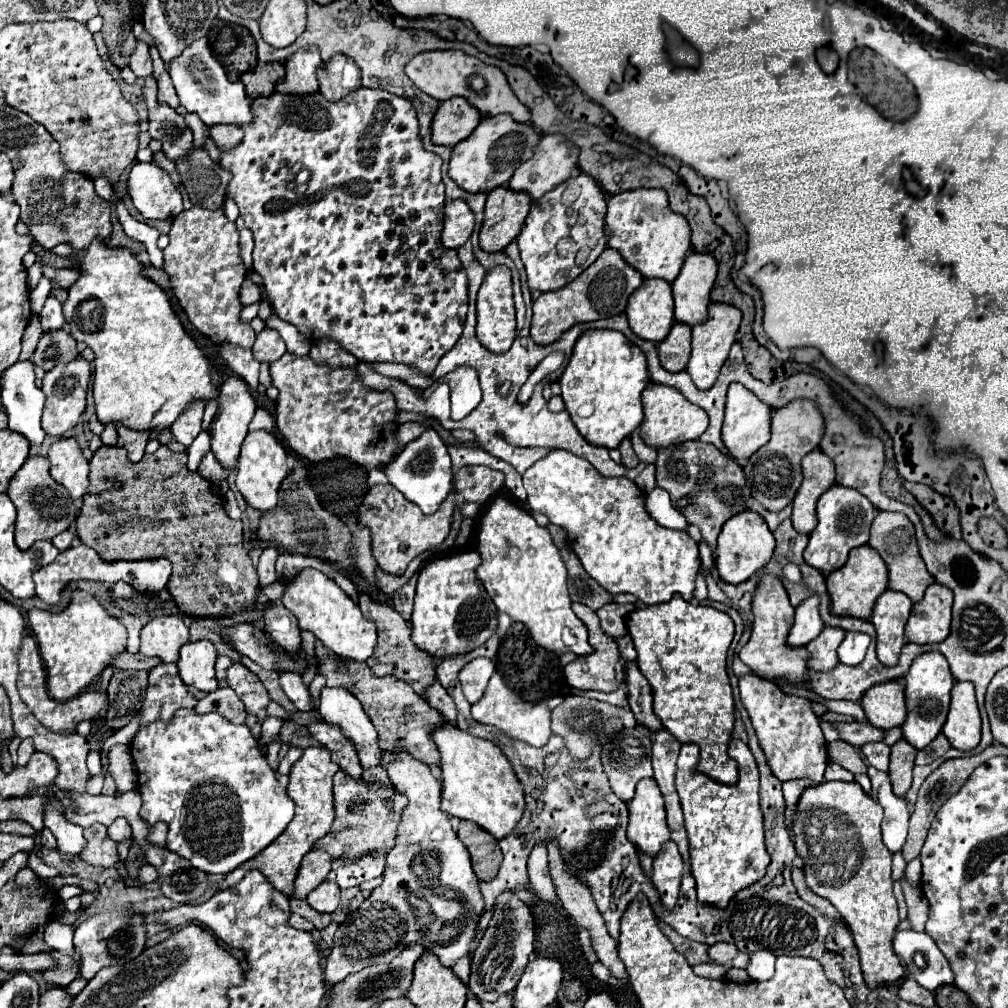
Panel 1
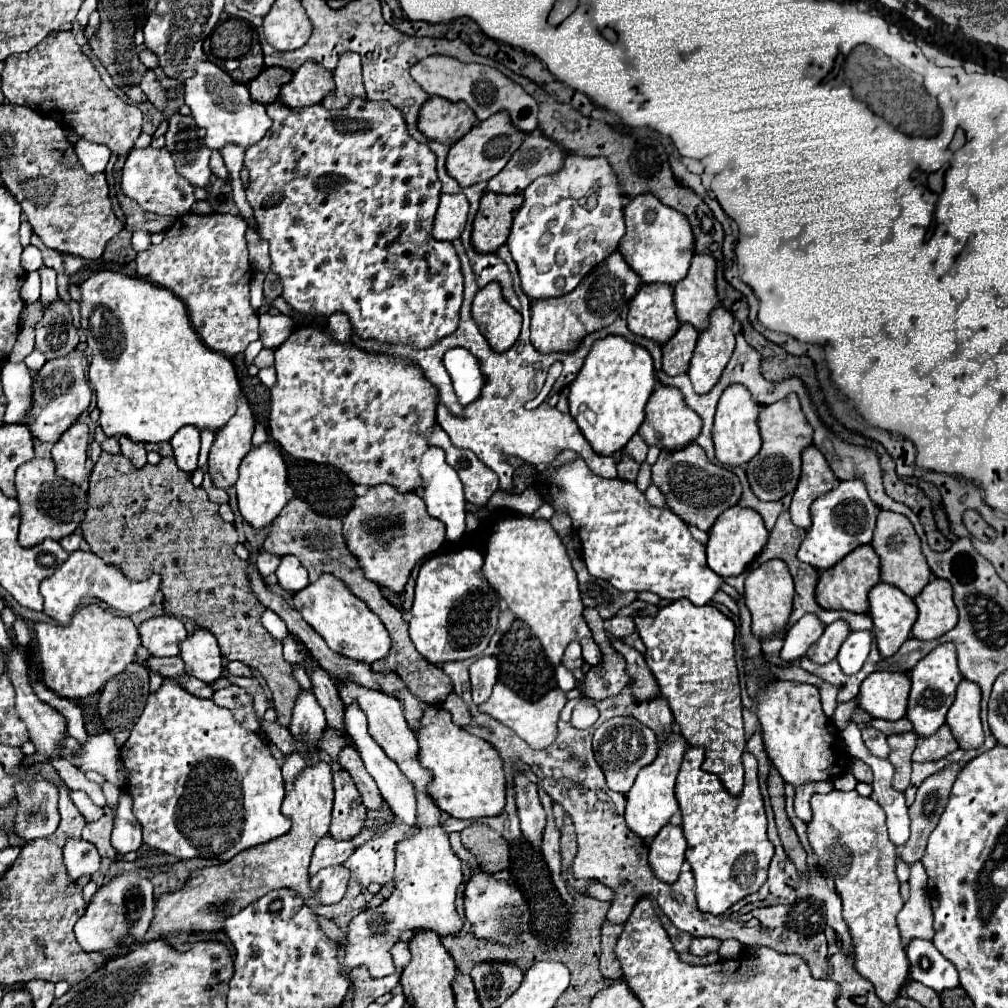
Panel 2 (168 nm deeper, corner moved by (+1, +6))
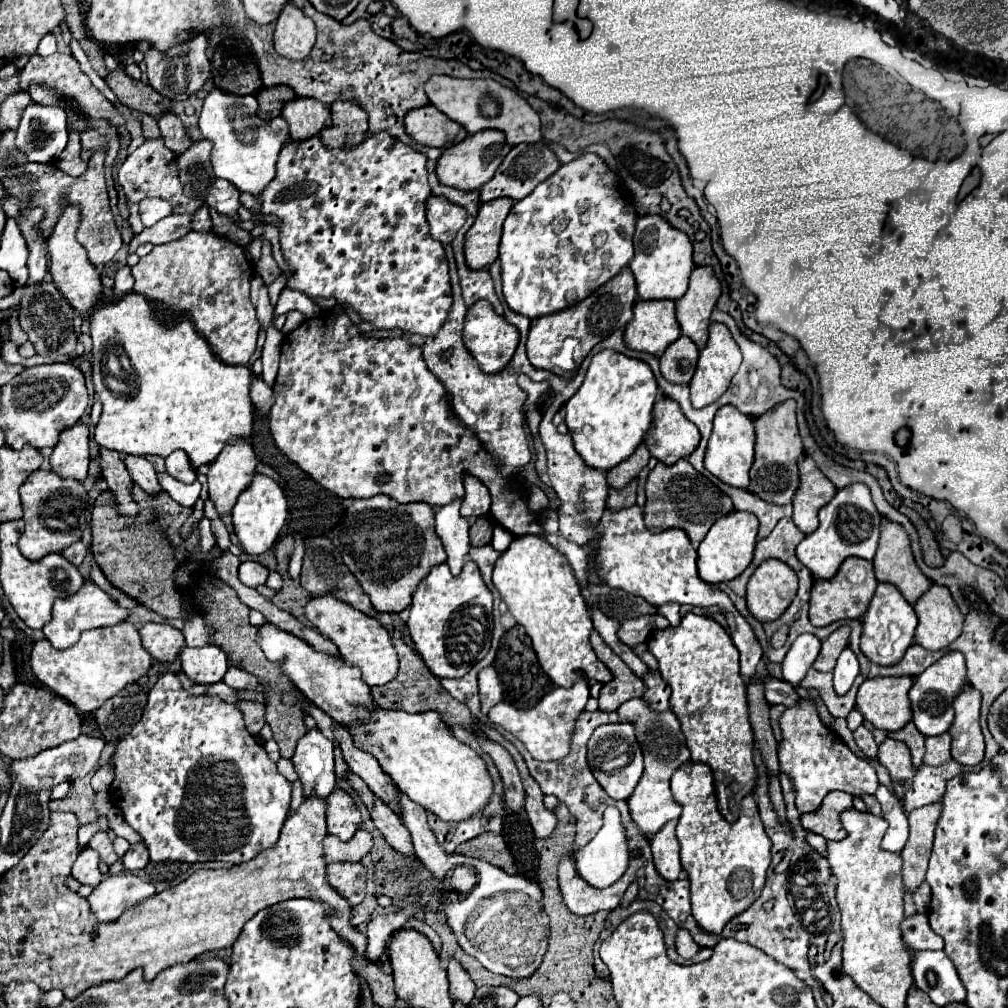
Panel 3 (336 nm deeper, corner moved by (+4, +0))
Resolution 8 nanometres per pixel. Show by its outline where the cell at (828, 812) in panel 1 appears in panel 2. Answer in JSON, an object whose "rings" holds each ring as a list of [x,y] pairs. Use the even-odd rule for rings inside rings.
{"rings":[[[836,788],[828,794],[812,794],[810,806],[812,806],[812,820],[808,822],[806,834],[816,854],[820,872],[826,878],[834,880],[836,892],[842,898],[842,916],[850,926],[852,944],[854,944],[854,962],[858,966],[858,972],[862,972],[864,978],[874,984],[876,994],[882,1002],[892,1002],[898,996],[900,986],[908,978],[908,958],[904,954],[904,946],[896,926],[896,914],[902,910],[904,902],[900,898],[898,892],[900,882],[894,872],[896,846],[888,840],[884,810],[872,798],[864,798],[856,790],[842,792]]]}

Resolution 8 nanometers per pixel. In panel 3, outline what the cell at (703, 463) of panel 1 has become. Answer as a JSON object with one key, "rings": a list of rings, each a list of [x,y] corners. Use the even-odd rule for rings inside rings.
{"rings":[[[685,458],[673,466],[665,466],[659,462],[647,476],[645,492],[647,492],[647,504],[643,508],[645,526],[649,530],[679,528],[689,536],[693,544],[699,544],[719,518],[733,512],[731,500],[705,476],[695,472]]]}

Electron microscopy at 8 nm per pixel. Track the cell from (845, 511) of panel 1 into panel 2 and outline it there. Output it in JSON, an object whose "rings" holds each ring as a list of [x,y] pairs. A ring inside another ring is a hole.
{"rings":[[[862,480],[838,482],[836,488],[822,494],[812,504],[812,526],[798,550],[798,560],[814,566],[816,570],[826,570],[838,564],[854,548],[868,544],[872,540],[878,506],[870,500]]]}

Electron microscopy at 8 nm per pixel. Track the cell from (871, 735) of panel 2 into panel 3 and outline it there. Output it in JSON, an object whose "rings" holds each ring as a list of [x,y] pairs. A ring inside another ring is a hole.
{"rings":[[[859,726],[855,732],[853,732],[853,738],[855,738],[855,744],[861,748],[861,752],[869,758],[875,758],[877,756],[877,744],[873,740],[873,734],[865,728],[865,726]]]}

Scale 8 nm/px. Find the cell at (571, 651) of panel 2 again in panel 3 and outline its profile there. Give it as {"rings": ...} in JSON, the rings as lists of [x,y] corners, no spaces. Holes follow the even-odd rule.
{"rings":[[[577,680],[571,688],[555,688],[553,692],[545,694],[543,700],[529,708],[529,710],[517,710],[509,702],[499,702],[489,712],[489,720],[517,736],[529,750],[529,754],[535,760],[563,760],[569,754],[571,748],[571,736],[575,732],[575,720],[585,710],[585,704],[589,700],[589,686],[585,680]]]}

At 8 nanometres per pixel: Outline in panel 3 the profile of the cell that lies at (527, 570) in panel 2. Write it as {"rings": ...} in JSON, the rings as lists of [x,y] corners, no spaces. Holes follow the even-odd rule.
{"rings":[[[515,538],[509,550],[503,552],[495,564],[493,584],[505,600],[509,612],[531,638],[543,672],[557,686],[573,686],[575,672],[583,672],[589,686],[595,682],[607,684],[613,680],[609,668],[595,656],[591,648],[589,636],[593,632],[593,622],[589,618],[585,598],[581,596],[581,586],[569,566],[569,560],[551,544],[547,544],[545,538]]]}

